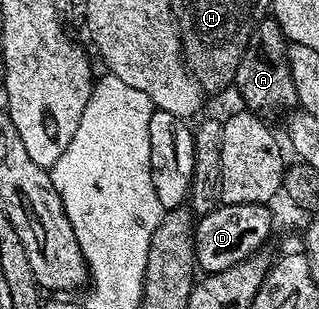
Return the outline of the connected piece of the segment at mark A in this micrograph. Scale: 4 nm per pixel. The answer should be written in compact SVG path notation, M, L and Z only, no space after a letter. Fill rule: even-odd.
M264 19L252 31L248 39L248 47L244 47L244 55L240 59L240 67L236 67L233 88L238 89L247 110L259 115L278 113L281 109L290 111L298 105L296 83L292 79L290 65L286 62L288 42L282 34L282 27L273 19Z

